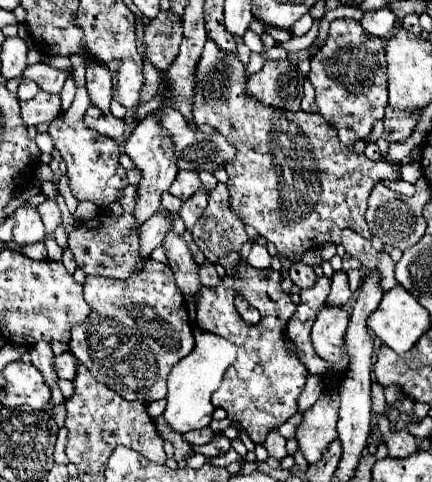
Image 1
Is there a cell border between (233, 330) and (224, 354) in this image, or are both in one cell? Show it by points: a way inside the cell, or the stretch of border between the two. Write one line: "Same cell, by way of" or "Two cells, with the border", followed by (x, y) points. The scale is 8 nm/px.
Two cells, with the border (196, 326), (200, 326), (203, 331), (228, 339), (236, 347), (235, 361), (225, 371), (219, 390), (212, 394), (212, 404), (216, 408)

